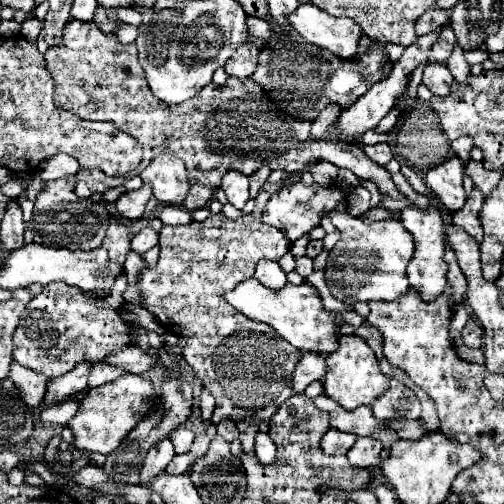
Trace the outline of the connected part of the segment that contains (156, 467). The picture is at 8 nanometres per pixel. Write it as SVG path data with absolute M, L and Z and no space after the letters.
M169 438L159 440L149 452L147 458L143 462L143 470L141 470L141 478L139 484L149 484L149 480L153 480L157 474L165 472L165 466L173 460L175 456L175 448L173 442Z

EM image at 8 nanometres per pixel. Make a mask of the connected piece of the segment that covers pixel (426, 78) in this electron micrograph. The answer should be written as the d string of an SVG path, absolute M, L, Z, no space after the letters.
M427 64L423 72L423 84L435 94L435 96L447 96L451 84L455 78L451 76L449 68L445 64Z

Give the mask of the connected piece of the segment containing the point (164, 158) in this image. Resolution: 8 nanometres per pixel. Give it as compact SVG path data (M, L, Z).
M161 154L153 158L153 162L139 176L143 178L143 182L153 186L153 196L159 202L181 204L189 190L185 164L171 154Z

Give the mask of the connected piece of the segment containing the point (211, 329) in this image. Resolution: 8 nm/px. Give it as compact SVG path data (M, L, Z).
M219 212L203 222L193 220L185 226L163 226L159 246L161 256L157 266L141 272L139 288L143 292L143 306L173 334L185 336L183 356L193 368L195 378L203 382L203 388L207 388L217 402L211 422L219 424L225 418L235 420L243 452L253 452L255 436L261 430L269 430L269 418L279 410L279 404L297 394L291 388L291 374L301 360L301 352L293 346L259 346L259 328L265 326L235 312L235 308L223 300L223 292L235 288L245 278L253 278L261 258L279 260L289 252L291 242L283 232L265 226L261 218L253 218L253 214L229 220Z

